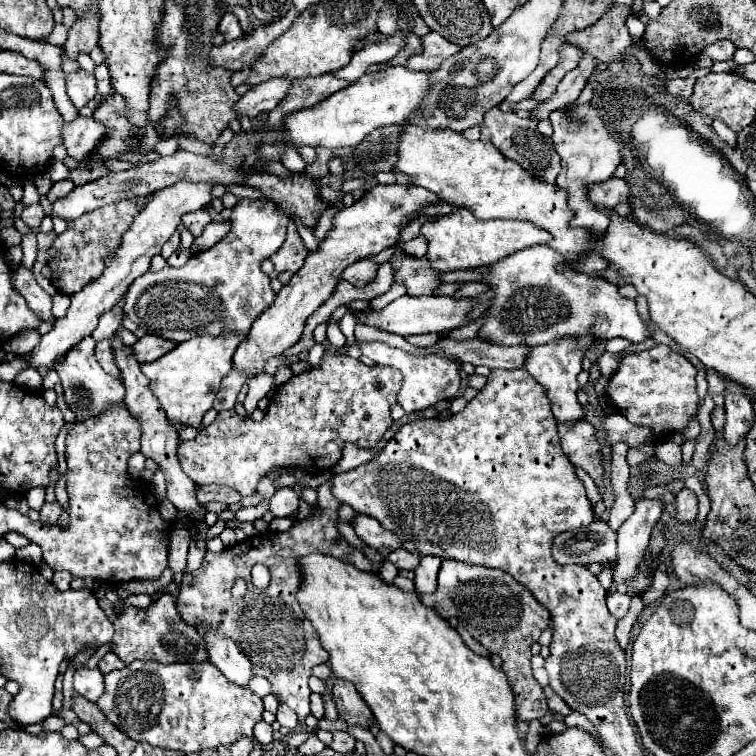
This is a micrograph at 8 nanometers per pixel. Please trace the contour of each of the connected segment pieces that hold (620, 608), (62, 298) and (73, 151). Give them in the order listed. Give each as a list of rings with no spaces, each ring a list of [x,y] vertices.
[[[612,592],[606,596],[606,602],[608,602],[608,610],[612,612],[614,618],[624,618],[628,614],[628,608],[630,608],[630,594],[618,594],[618,592]]]
[[[59,292],[52,297],[52,313],[55,318],[58,319],[64,317],[69,306],[70,306],[69,296]]]
[[[76,116],[76,120],[66,122],[62,128],[62,144],[68,156],[72,156],[74,160],[82,160],[86,154],[90,154],[102,136],[104,126],[84,116]]]

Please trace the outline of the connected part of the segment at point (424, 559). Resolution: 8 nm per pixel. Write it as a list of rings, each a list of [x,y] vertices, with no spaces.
[[[420,556],[420,564],[414,570],[416,578],[416,592],[434,592],[436,590],[436,576],[438,576],[438,568],[440,568],[440,558],[438,556]]]

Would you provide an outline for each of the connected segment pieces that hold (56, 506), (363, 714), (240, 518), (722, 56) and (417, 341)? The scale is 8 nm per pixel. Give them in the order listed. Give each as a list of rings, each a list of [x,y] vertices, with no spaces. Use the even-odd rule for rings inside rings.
[[[58,500],[46,502],[46,504],[42,506],[42,510],[40,510],[40,520],[42,520],[44,524],[56,524],[58,518],[60,518],[60,514],[62,514],[62,504],[60,504]]]
[[[334,680],[334,688],[332,688],[332,698],[336,702],[338,714],[340,718],[344,718],[348,724],[360,724],[364,728],[368,728],[372,724],[372,712],[366,706],[366,702],[362,700],[362,696],[356,692],[354,684],[348,680]]]
[[[268,500],[260,502],[258,506],[252,506],[252,508],[240,508],[236,510],[236,522],[256,522],[258,518],[264,516],[264,512],[268,512]]]
[[[720,40],[702,50],[702,54],[710,56],[712,60],[730,60],[732,54],[736,52],[736,46],[730,40]]]
[[[434,333],[414,334],[414,335],[406,336],[406,340],[408,340],[410,344],[414,344],[414,346],[420,346],[420,348],[428,348],[428,346],[432,346],[432,344],[436,344],[436,342],[440,340],[440,336]]]

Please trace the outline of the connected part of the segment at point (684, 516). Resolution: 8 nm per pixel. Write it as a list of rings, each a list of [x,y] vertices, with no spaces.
[[[682,490],[676,494],[676,518],[678,522],[692,522],[698,514],[698,498],[692,490]]]

